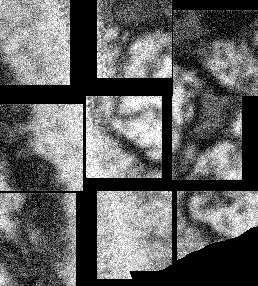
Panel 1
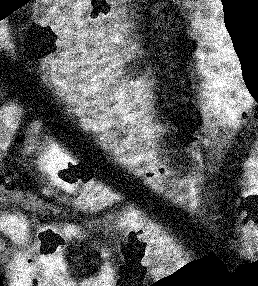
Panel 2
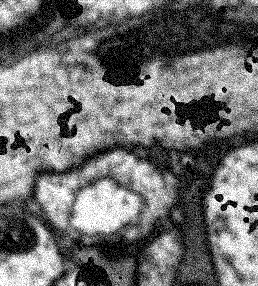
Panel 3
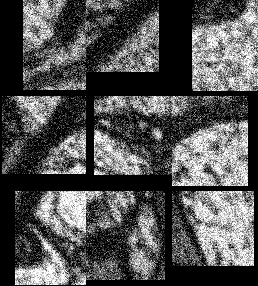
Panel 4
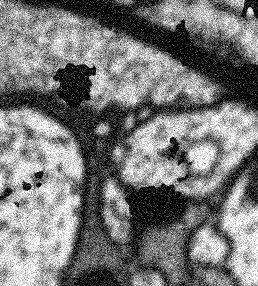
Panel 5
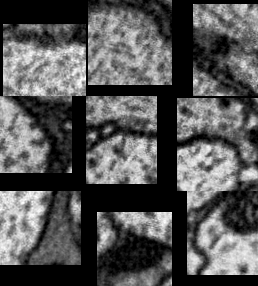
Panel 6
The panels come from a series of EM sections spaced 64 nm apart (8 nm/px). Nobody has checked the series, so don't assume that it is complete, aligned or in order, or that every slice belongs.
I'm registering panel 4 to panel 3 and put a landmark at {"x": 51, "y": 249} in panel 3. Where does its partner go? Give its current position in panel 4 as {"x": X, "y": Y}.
{"x": 52, "y": 256}

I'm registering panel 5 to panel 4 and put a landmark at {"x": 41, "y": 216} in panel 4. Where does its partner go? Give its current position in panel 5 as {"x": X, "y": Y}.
{"x": 241, "y": 154}

